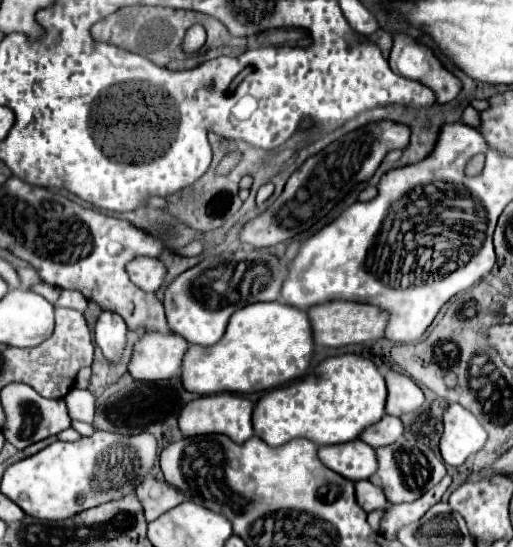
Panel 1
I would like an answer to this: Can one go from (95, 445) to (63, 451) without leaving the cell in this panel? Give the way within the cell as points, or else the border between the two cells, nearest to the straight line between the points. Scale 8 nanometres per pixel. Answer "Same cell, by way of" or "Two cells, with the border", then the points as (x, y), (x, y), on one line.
Same cell, by way of (82, 454)

